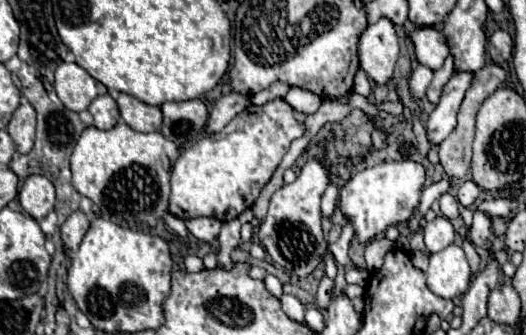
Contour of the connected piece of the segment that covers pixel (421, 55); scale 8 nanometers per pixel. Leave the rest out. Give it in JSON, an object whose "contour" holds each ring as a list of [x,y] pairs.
{"contour":[[[418,27],[418,31],[412,31],[410,35],[414,43],[416,61],[432,71],[440,69],[448,57],[448,45],[444,41],[444,35],[436,31],[434,27]]]}

